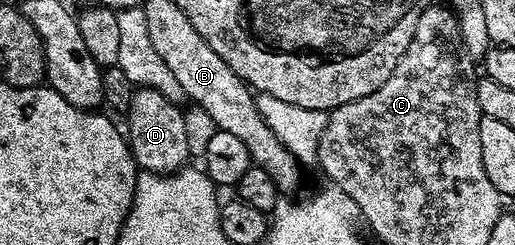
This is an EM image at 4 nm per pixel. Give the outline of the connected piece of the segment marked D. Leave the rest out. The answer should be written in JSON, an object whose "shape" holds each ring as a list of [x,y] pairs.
{"shape":[[[154,88],[135,89],[126,113],[126,137],[139,169],[147,173],[166,174],[176,173],[185,167],[185,161],[189,161],[191,154],[188,150],[184,113],[177,103],[166,99]]]}

